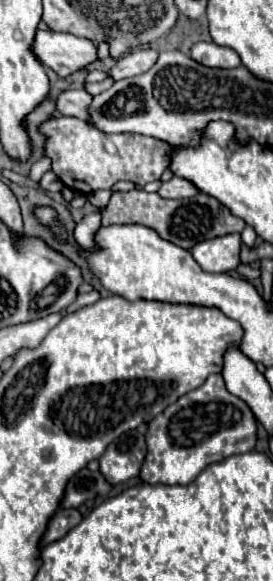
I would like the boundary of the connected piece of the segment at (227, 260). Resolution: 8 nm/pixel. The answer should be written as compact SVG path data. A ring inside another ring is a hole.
M230 233L224 237L200 241L192 247L192 255L198 265L208 273L228 273L240 265L240 233Z

